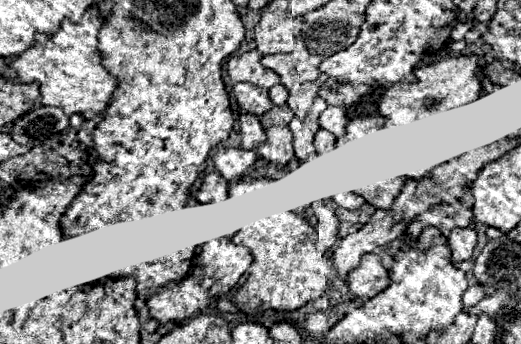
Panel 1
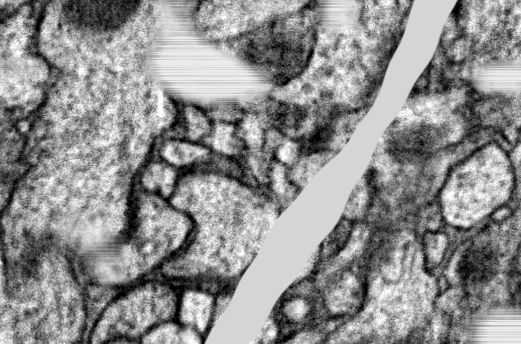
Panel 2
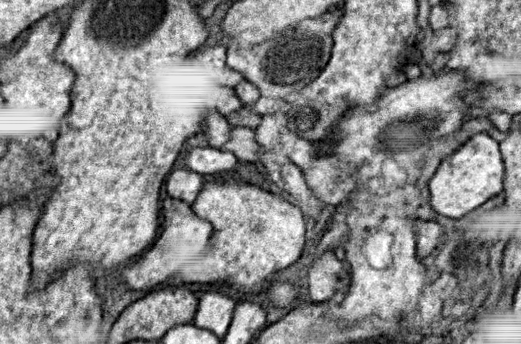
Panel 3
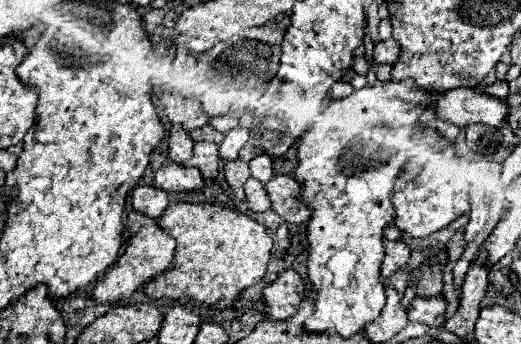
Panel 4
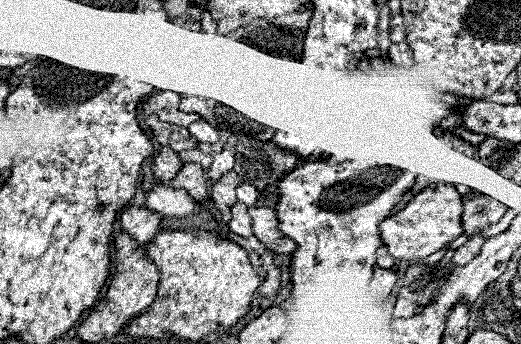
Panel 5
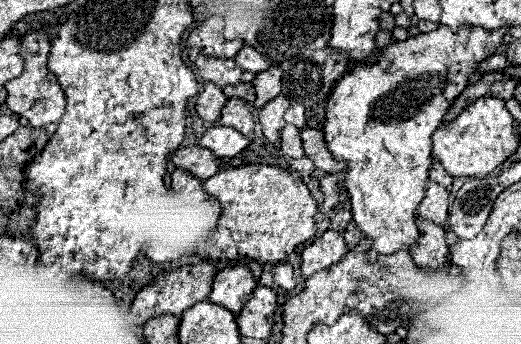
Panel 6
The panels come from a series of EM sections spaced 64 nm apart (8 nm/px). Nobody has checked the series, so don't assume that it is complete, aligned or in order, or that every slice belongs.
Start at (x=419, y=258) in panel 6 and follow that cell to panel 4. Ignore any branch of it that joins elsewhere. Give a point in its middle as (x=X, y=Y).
(x=394, y=319)

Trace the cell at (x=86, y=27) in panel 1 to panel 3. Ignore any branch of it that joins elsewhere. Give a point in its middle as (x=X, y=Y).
(x=35, y=86)

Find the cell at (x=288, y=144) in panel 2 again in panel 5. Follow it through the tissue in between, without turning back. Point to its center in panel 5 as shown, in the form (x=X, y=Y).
(x=247, y=194)

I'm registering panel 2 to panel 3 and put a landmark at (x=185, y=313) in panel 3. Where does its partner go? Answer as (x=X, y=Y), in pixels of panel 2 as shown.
(x=168, y=309)

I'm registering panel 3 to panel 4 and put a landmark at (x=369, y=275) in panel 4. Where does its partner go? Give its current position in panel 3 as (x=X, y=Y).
(x=405, y=256)

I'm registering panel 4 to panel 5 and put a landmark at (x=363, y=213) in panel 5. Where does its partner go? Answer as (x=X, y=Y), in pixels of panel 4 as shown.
(x=376, y=179)

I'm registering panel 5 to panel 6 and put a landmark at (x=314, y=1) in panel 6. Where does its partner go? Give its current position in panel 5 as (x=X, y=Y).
(x=287, y=31)

